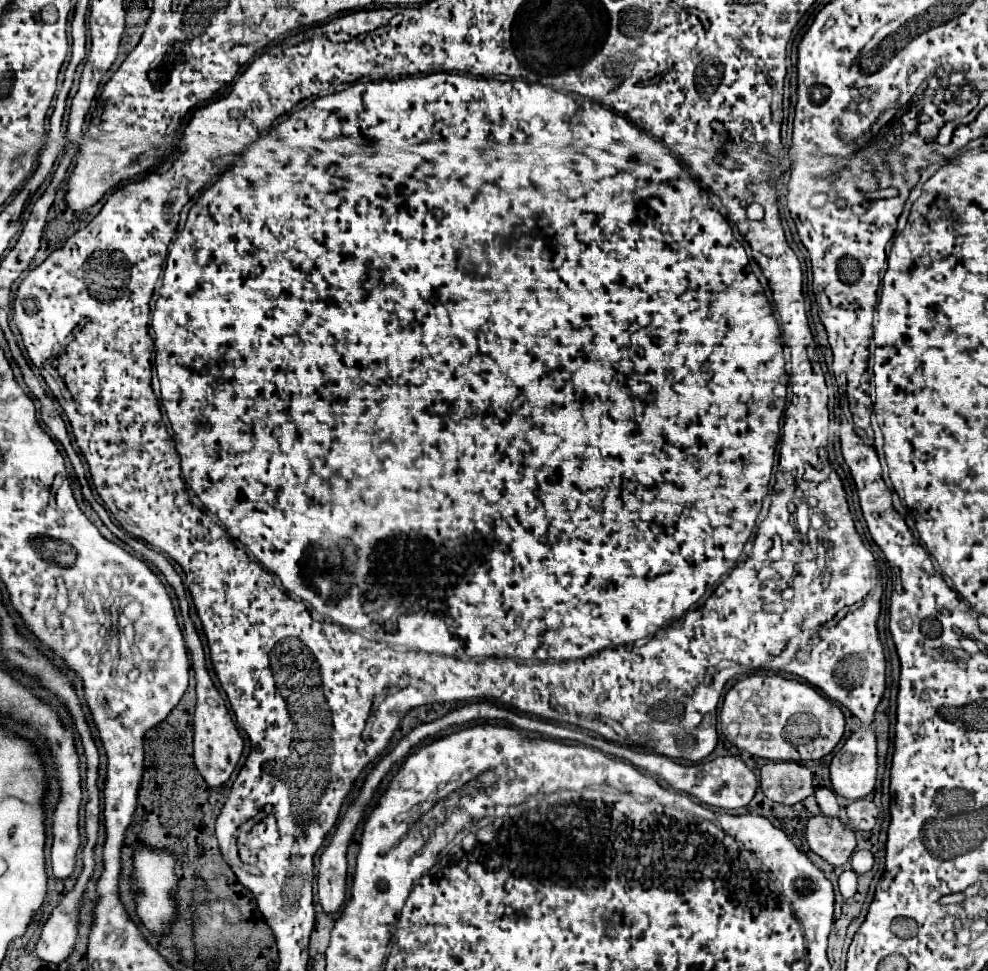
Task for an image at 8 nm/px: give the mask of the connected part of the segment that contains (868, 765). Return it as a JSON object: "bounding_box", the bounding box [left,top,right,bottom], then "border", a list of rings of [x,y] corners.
{"bounding_box":[830,732,876,800],"border":[[[854,732],[830,762],[830,782],[838,796],[860,800],[874,790],[876,782],[876,736]]]}

